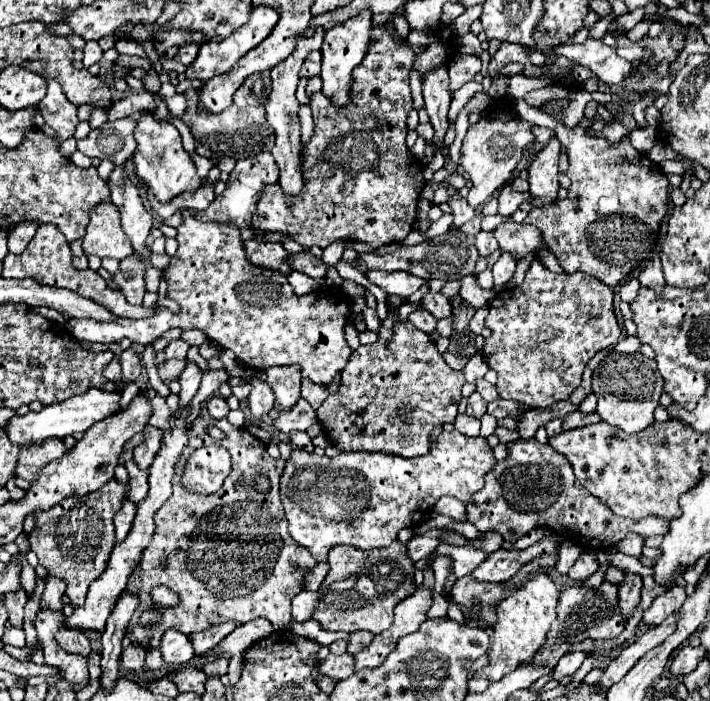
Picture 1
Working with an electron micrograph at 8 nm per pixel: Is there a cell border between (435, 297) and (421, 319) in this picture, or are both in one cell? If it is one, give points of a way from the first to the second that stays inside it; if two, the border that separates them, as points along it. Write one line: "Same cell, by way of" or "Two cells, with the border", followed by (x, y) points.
Two cells, with the border (423, 307), (426, 310), (428, 310), (428, 312), (430, 312), (430, 314), (432, 314), (432, 316), (436, 318), (437, 321)

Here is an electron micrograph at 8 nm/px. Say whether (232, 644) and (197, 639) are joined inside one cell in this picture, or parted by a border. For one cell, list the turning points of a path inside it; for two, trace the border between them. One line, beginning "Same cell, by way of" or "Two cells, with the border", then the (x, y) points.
Two cells, with the border (198, 655), (205, 654), (212, 648), (215, 648), (230, 632), (236, 629), (238, 624)

